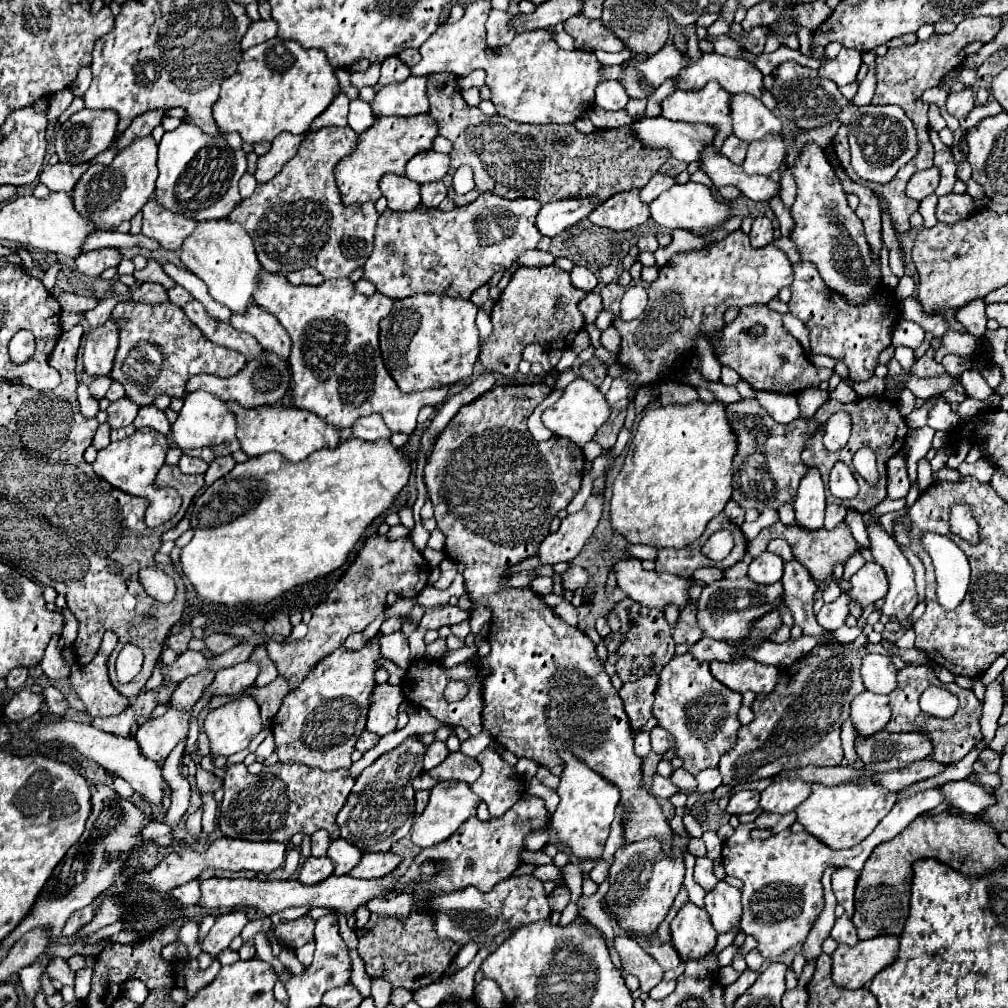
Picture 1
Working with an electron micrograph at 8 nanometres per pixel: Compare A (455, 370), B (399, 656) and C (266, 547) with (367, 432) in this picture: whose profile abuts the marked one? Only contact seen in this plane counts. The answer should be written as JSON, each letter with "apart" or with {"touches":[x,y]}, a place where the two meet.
{"A":"apart","B":"apart","C":{"touches":[367,440]}}

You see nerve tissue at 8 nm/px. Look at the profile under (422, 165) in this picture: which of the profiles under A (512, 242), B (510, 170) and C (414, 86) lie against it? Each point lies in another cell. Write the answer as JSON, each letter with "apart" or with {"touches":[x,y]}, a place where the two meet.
{"A":"apart","B":{"touches":[449,167]},"C":"apart"}

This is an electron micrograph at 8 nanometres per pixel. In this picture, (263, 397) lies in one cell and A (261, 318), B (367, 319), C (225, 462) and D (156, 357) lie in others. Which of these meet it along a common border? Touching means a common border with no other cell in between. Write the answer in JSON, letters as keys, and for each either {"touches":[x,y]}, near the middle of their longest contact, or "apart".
{"A":{"touches":[275,353]},"B":{"touches":[291,375]},"C":"apart","D":{"touches":[213,375]}}

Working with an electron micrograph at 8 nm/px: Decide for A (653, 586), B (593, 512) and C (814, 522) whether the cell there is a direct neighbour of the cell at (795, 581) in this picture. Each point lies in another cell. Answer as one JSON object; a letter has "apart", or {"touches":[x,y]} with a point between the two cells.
{"A":"apart","B":"apart","C":"apart"}

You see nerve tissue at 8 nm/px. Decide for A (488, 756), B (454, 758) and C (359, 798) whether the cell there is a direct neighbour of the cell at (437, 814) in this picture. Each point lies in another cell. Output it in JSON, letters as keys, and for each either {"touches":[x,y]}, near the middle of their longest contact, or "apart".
{"A":{"touches":[475,792]},"B":{"touches":[458,780]},"C":{"touches":[412,824]}}

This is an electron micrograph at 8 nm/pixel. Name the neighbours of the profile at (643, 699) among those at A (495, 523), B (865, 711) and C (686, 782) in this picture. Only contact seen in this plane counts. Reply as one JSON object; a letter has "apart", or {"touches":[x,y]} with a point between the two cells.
{"A":{"touches":[625,713]},"B":"apart","C":"apart"}

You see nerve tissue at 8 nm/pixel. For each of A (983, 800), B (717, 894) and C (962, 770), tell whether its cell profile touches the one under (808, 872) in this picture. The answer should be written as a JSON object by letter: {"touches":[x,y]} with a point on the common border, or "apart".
{"A":{"touches":[942,792]},"B":{"touches":[741,905]},"C":{"touches":[918,790]}}

